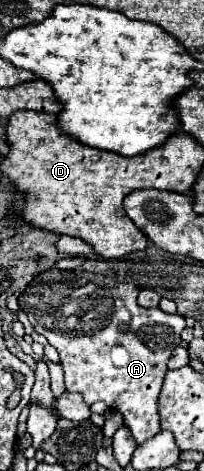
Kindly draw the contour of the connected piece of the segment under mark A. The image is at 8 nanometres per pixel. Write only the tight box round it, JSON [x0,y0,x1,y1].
[19,270,185,444]

